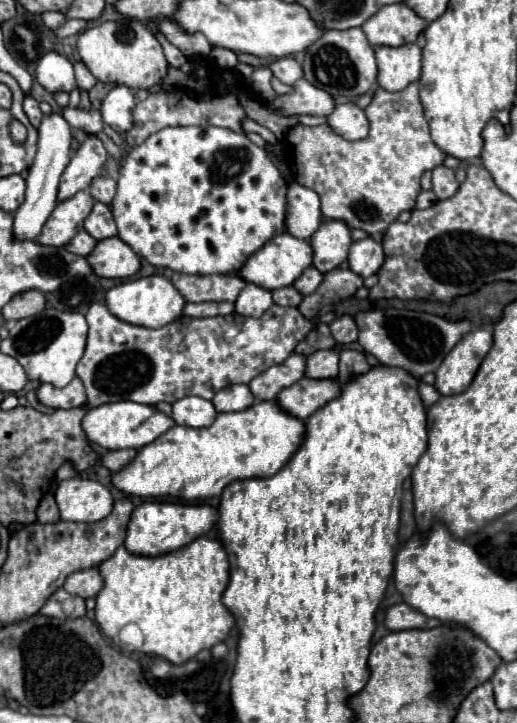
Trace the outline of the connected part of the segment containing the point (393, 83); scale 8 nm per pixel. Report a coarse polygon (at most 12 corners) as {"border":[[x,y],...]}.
{"border":[[418,44],[378,46],[378,86],[400,92],[422,66]]}

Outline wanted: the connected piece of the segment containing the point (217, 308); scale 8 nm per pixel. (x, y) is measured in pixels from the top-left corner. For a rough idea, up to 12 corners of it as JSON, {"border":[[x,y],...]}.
{"border":[[230,302],[186,304],[184,316],[210,318],[234,312]]}

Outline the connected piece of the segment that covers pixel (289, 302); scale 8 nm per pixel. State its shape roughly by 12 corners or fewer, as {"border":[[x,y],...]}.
{"border":[[294,286],[272,290],[278,306],[298,306],[302,294]]}

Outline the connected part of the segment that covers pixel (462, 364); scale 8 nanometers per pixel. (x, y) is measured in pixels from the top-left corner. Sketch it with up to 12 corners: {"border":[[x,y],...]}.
{"border":[[472,330],[436,370],[436,390],[460,394],[492,346],[492,332]]}

